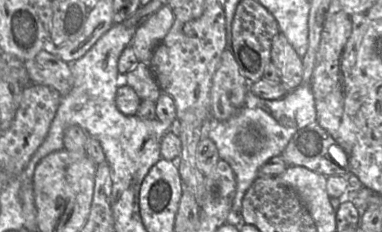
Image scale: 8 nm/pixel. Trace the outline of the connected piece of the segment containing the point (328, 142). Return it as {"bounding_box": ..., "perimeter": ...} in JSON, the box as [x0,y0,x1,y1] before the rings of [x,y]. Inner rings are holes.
{"bounding_box":[281,122,352,177],"perimeter":[[[318,122],[299,129],[281,155],[289,166],[302,166],[326,177],[352,175],[346,153]]]}

